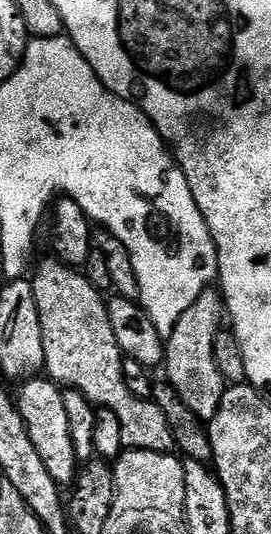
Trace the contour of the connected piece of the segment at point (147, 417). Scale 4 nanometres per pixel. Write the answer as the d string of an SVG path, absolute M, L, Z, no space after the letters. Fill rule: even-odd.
M57 257L49 258L39 265L38 272L36 267L32 275L36 293L36 309L40 309L40 325L44 337L45 374L63 388L82 392L99 408L106 408L116 413L122 426L123 448L171 454L175 450L174 434L164 413L158 408L157 402L136 397L124 381L122 372L124 356L118 348L116 333L112 333L112 321L108 317L106 308L107 300L102 299L101 290L91 284L81 270L69 267L67 263L61 263Z

